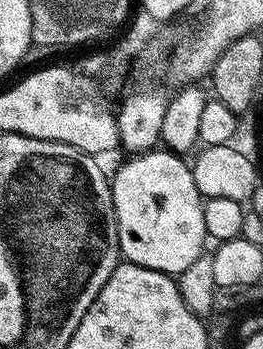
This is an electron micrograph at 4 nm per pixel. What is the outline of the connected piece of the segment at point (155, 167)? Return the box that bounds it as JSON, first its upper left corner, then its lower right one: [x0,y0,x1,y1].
[109,148,208,276]

